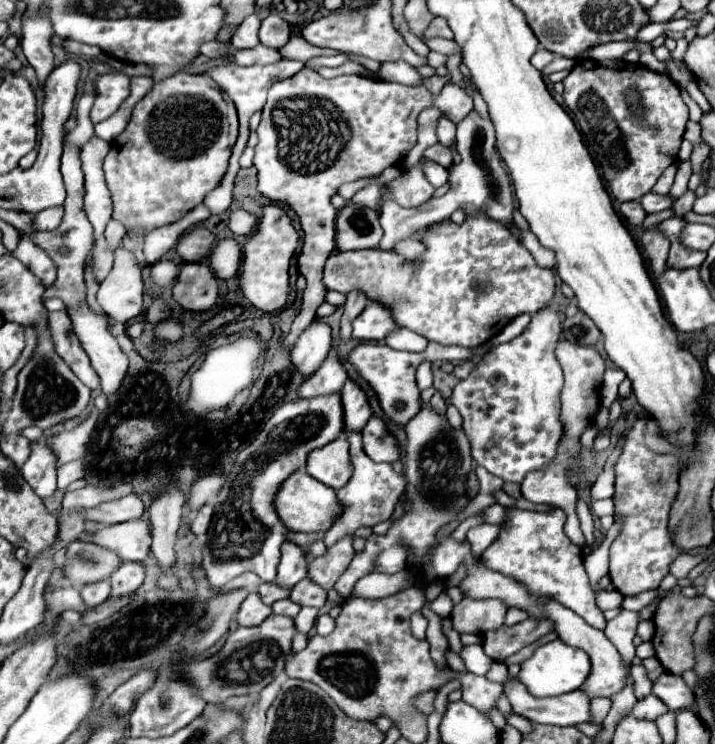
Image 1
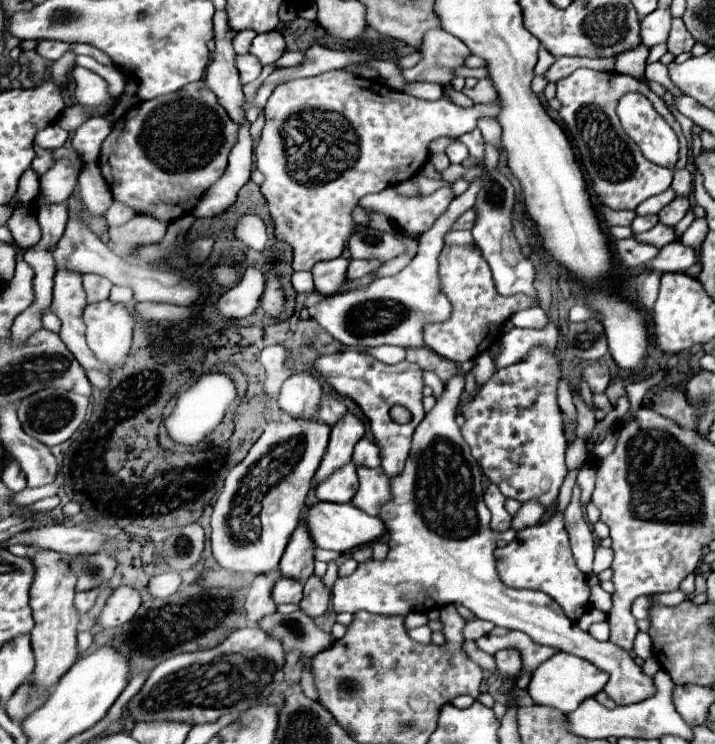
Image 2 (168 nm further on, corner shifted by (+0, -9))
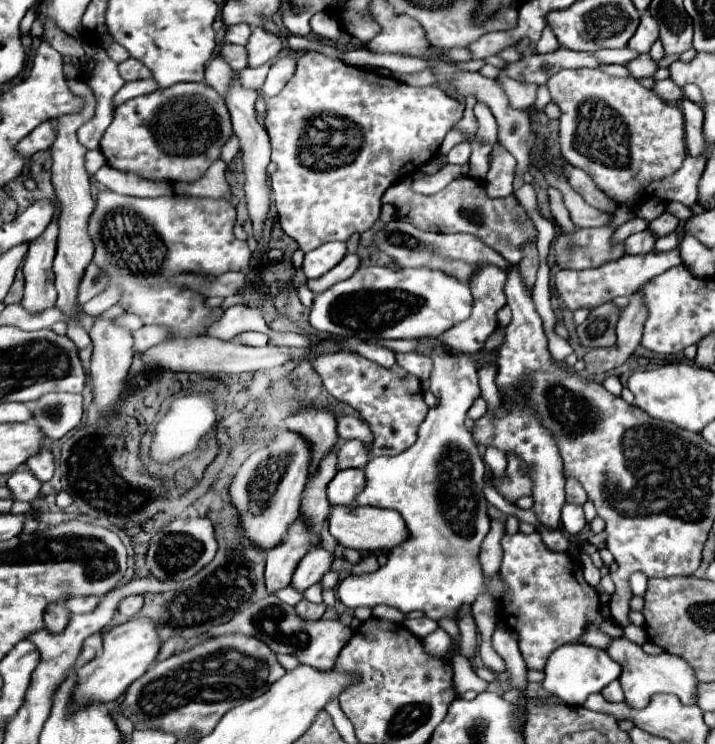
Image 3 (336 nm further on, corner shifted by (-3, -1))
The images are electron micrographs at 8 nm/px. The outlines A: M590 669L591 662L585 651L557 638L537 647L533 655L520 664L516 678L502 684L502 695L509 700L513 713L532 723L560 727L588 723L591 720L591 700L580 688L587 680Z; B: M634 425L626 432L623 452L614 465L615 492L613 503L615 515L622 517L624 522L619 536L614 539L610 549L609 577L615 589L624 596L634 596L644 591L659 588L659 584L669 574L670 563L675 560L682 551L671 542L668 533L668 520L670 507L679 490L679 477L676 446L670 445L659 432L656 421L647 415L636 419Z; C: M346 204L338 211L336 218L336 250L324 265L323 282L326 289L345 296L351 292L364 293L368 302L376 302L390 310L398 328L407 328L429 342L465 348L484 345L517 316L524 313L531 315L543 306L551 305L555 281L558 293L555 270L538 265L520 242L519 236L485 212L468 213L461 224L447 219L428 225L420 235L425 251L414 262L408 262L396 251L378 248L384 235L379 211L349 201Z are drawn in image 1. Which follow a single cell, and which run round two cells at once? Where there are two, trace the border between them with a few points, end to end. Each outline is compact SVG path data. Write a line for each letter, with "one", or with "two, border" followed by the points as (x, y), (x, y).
A: two, border (515, 678), (535, 696), (556, 696), (564, 692), (579, 690)
B: one
C: two, border (377, 248), (356, 249), (336, 250)

